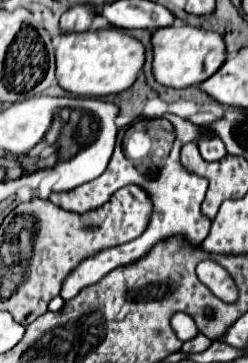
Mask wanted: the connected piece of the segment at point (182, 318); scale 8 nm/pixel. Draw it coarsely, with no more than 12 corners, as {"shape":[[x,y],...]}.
{"shape":[[185,313],[171,319],[181,341],[197,337],[193,319]]}

